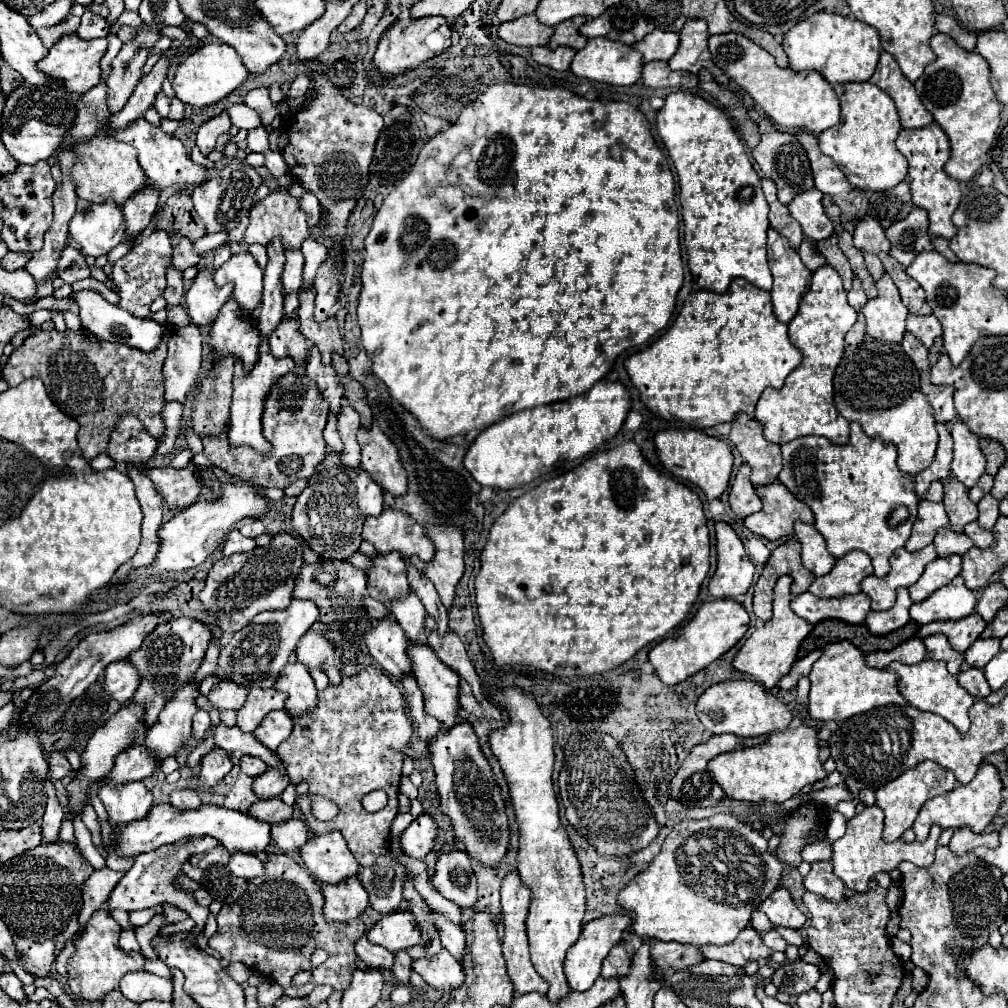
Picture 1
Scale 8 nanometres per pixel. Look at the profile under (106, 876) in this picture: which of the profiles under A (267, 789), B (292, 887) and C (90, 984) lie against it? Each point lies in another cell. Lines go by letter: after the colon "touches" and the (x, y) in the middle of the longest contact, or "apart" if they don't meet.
A: apart
B: apart
C: touches (91, 917)

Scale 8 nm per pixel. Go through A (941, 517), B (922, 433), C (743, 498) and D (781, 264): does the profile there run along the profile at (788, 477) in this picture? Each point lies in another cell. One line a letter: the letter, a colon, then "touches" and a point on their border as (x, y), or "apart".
A: touches (913, 523)
B: touches (885, 441)
C: apart
D: apart

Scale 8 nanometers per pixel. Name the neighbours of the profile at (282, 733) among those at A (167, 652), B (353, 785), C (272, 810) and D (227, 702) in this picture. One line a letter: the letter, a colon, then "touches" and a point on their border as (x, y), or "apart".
A: apart
B: touches (288, 735)
C: apart
D: apart

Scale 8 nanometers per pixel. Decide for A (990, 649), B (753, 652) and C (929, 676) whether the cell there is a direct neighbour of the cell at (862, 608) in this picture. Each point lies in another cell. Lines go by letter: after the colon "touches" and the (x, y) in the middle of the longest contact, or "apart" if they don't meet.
A: apart
B: touches (797, 614)
C: apart

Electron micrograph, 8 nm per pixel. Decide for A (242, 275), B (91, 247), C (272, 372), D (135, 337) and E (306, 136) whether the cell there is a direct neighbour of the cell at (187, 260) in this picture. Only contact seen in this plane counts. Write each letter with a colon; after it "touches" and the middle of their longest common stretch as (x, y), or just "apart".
A: apart
B: apart
C: apart
D: apart
E: apart

